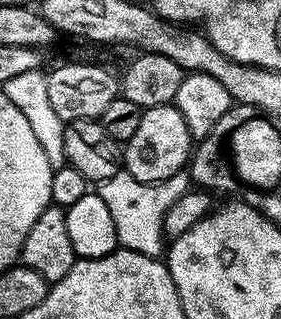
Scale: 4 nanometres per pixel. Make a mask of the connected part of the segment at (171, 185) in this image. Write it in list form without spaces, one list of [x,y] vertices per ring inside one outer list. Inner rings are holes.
[[[120,171],[109,179],[98,182],[99,197],[109,207],[109,216],[113,218],[113,227],[117,227],[117,239],[122,248],[137,251],[141,255],[159,257],[165,249],[163,224],[165,211],[181,199],[181,195],[189,188],[189,177],[186,172],[169,175],[164,181],[145,183],[141,179],[133,179],[125,171]],[[164,244],[164,245],[163,245]]]

